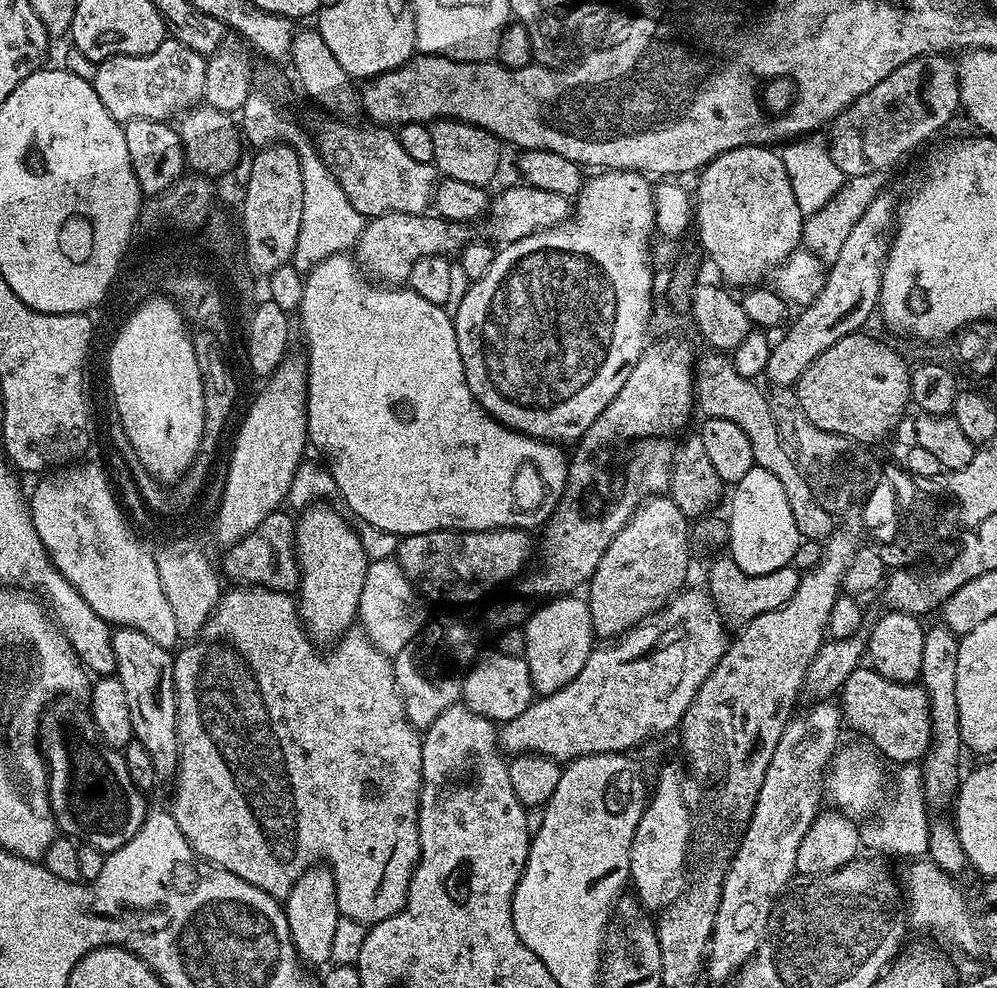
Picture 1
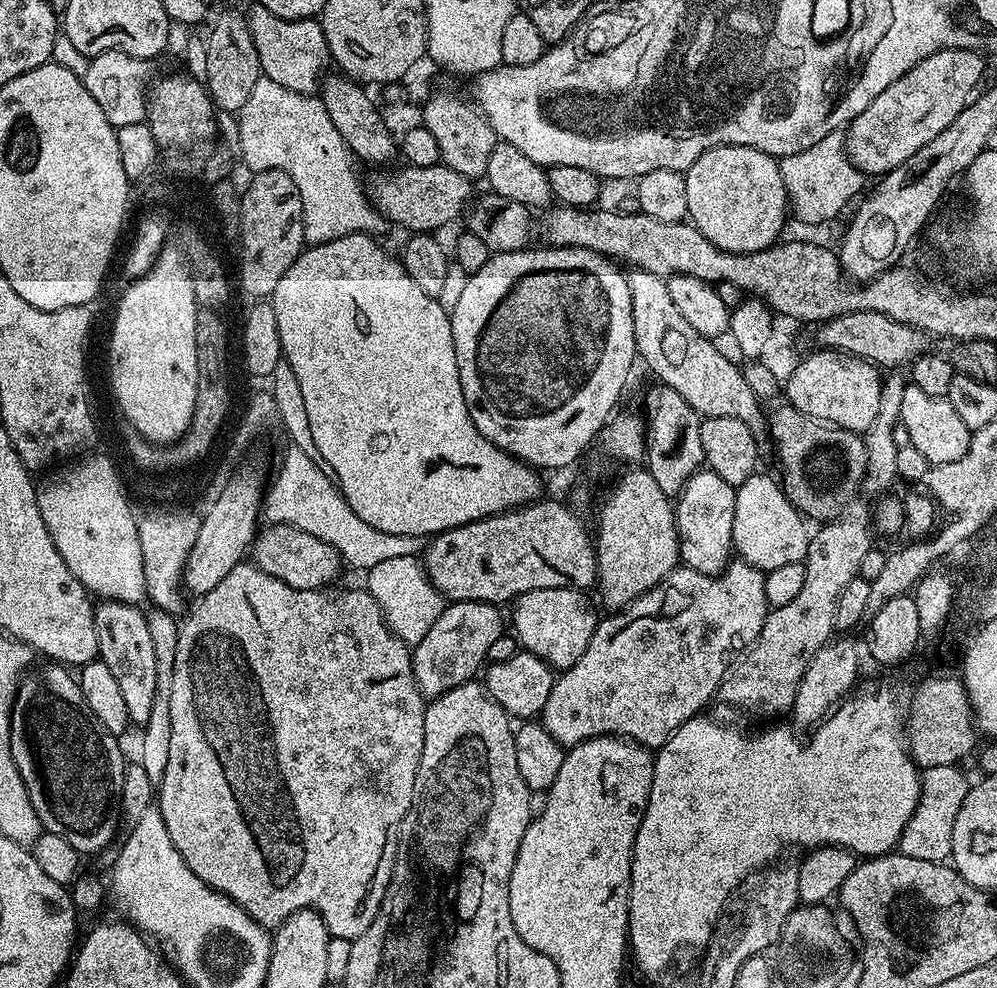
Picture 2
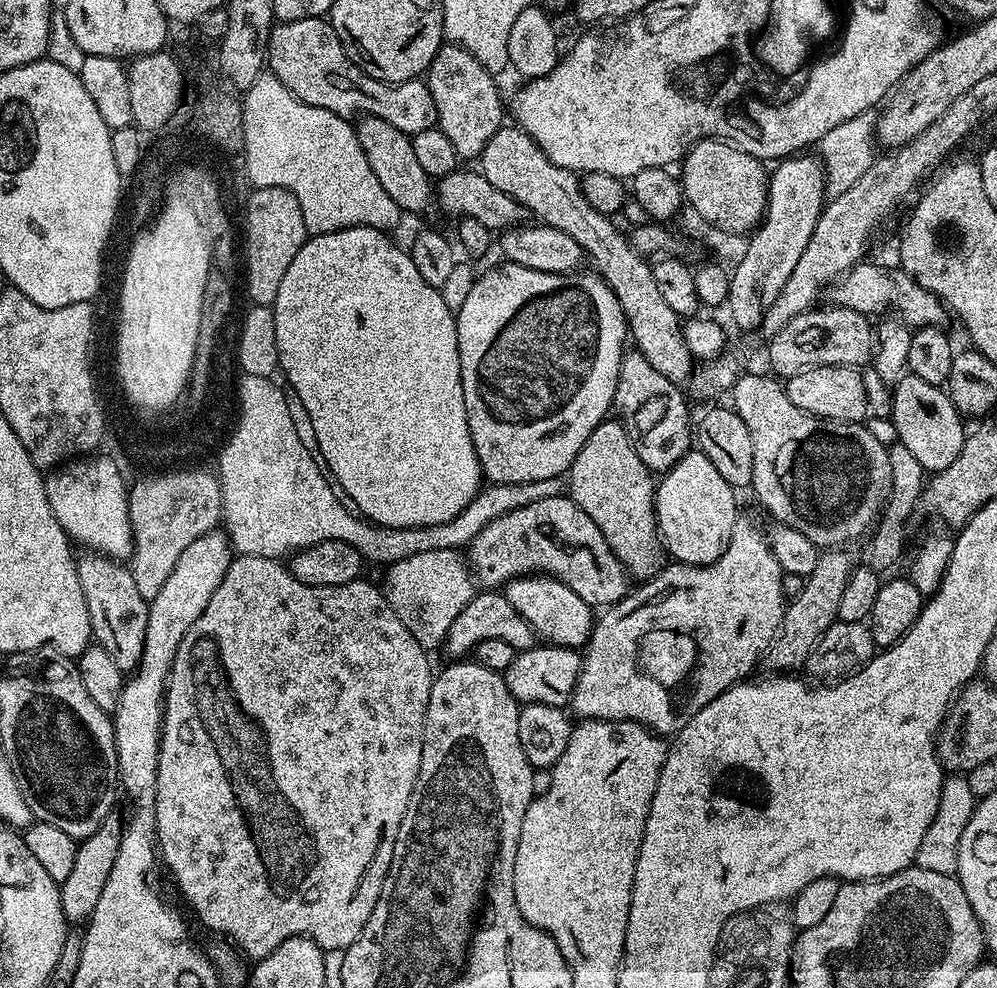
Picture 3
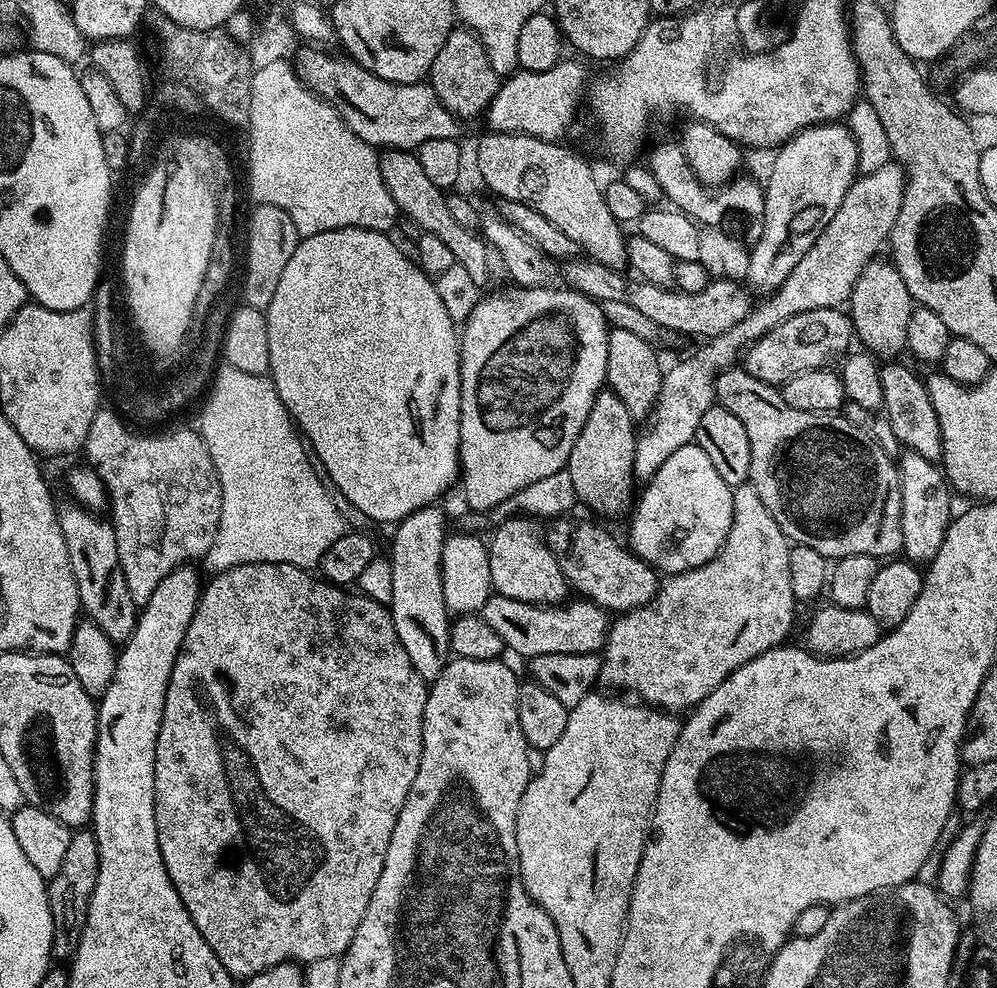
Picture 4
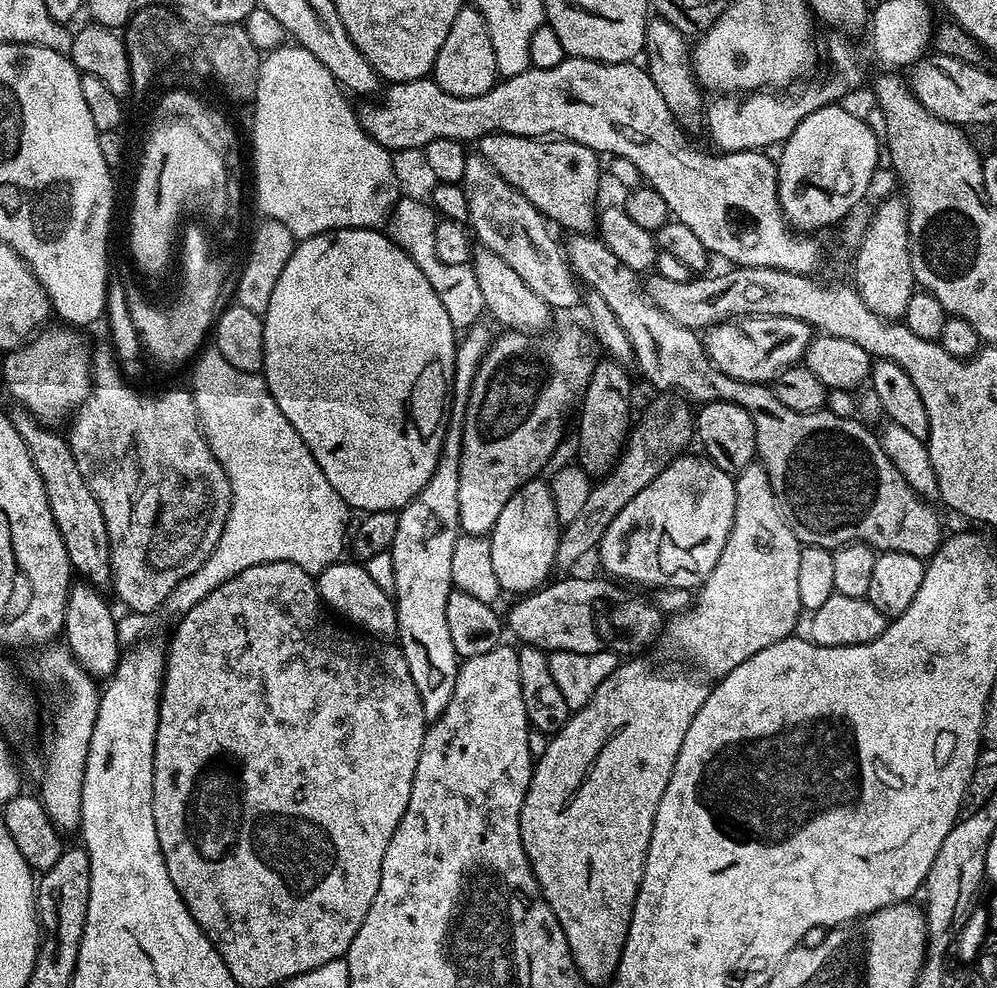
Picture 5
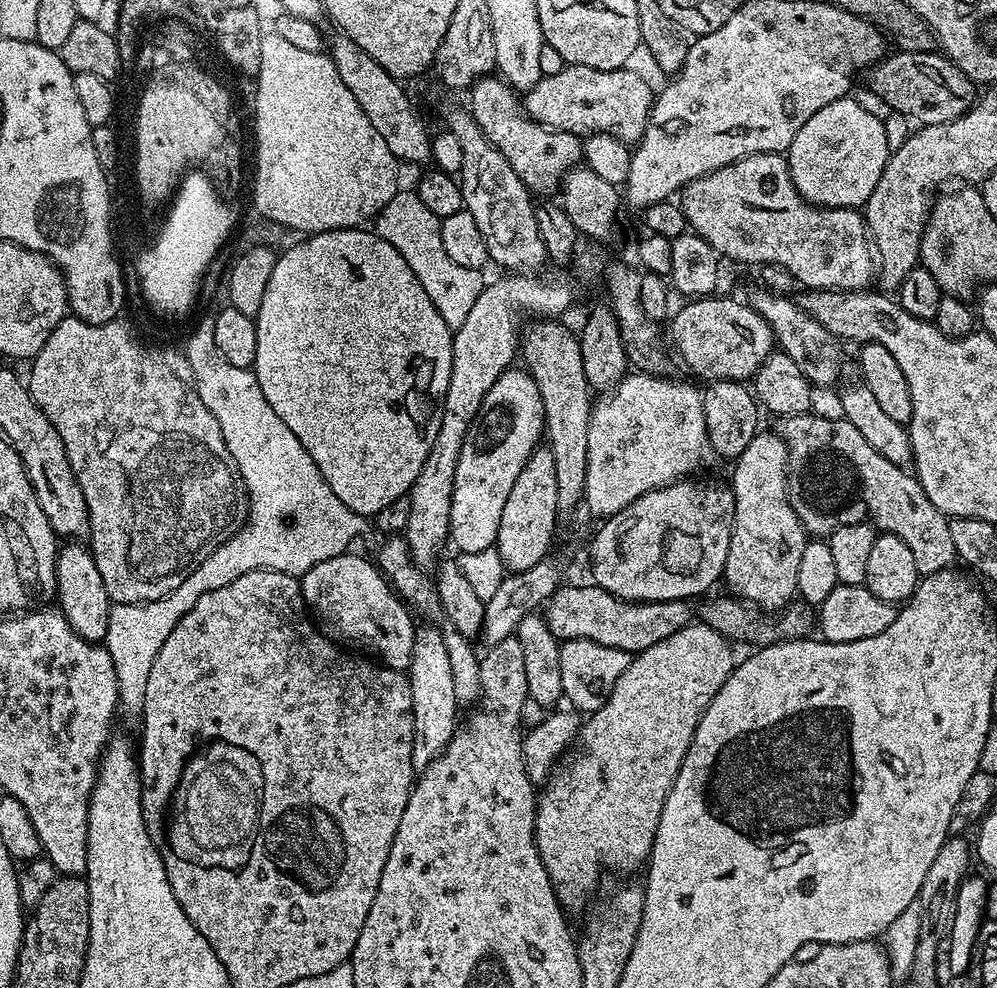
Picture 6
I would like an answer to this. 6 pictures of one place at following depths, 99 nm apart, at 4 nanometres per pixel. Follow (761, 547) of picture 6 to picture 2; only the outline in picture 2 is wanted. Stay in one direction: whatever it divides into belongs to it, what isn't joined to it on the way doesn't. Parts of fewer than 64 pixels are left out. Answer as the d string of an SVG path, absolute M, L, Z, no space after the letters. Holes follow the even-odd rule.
M733 559L728 567L718 576L698 574L698 570L687 566L678 566L662 583L654 586L646 594L642 594L633 604L613 611L611 614L608 614L605 620L603 617L597 623L594 634L590 638L590 646L586 650L586 654L582 654L582 658L578 658L578 662L574 662L574 666L563 669L556 676L556 681L550 692L550 698L546 698L546 706L542 713L544 728L550 730L552 737L559 744L565 746L581 744L590 738L598 738L599 736L622 736L629 740L635 740L637 744L642 744L649 750L659 750L687 720L701 715L707 709L704 707L711 702L712 696L714 700L714 697L720 691L721 682L723 682L724 677L728 675L733 667L738 653L745 647L746 642L751 642L758 638L758 634L762 630L762 626L766 622L770 611L768 599L770 599L770 593L765 573L755 568L753 564L746 563L745 560Z

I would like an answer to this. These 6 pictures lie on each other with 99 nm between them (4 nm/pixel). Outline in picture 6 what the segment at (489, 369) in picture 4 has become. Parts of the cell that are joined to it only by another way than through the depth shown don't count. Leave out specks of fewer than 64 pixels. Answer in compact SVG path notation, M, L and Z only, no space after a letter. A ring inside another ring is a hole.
M510 366L497 378L494 386L486 390L486 398L482 398L482 406L478 406L478 414L462 442L462 454L458 454L448 531L451 547L456 547L457 553L486 550L495 545L496 523L502 518L502 506L506 506L506 498L510 498L510 486L518 482L518 474L522 474L530 454L541 443L543 436L544 407L534 378L523 367Z

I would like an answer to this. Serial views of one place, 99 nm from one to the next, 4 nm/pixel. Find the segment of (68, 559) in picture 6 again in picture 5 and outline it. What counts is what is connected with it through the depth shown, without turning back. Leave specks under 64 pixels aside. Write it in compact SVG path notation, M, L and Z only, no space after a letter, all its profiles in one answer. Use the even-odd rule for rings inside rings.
M73 583L68 590L62 633L63 643L72 651L77 662L97 678L111 676L122 655L122 645L116 629L117 617L112 616L112 608L104 601L104 595L93 584Z

